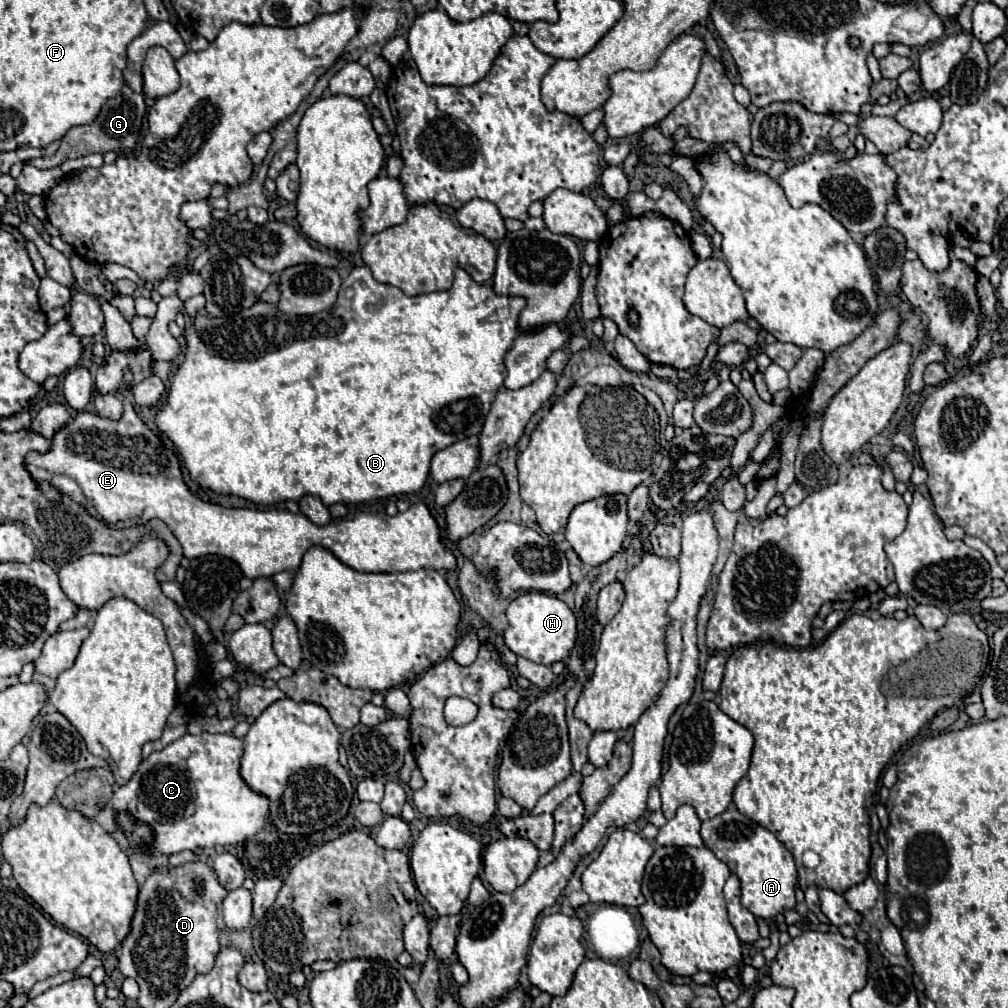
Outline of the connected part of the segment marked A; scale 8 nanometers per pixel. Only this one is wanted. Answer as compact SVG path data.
M734 803L726 809L726 813L704 821L700 835L706 847L712 849L714 855L724 861L732 873L738 875L742 887L740 899L750 913L762 919L770 919L796 907L798 873L792 853L768 829L738 813Z

